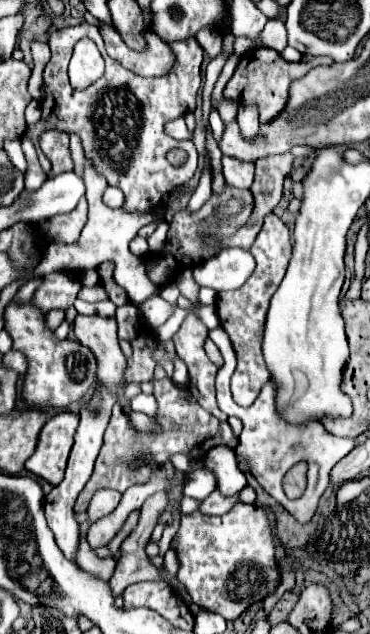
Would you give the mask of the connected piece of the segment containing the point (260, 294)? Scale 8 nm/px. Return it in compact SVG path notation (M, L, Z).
M269 214L265 218L261 232L257 234L257 240L251 246L251 254L253 254L257 266L255 266L255 272L249 276L249 280L233 292L217 294L217 316L221 320L223 330L229 334L231 344L237 354L237 370L231 380L231 390L233 390L233 400L241 406L249 406L253 402L253 398L257 398L261 386L271 378L271 374L265 366L265 360L263 360L261 342L263 342L269 300L275 294L277 286L281 284L287 264L289 264L289 256L291 256L289 230L281 222L281 218L277 218L275 214Z

